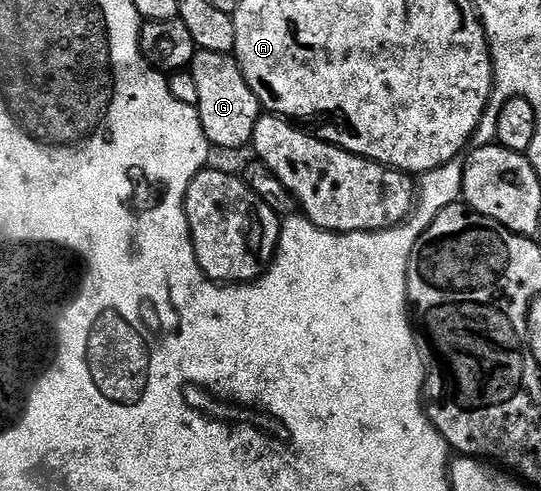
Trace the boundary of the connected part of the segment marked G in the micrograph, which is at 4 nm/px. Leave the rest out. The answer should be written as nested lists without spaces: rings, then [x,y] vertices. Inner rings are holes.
[[[199,50],[196,51],[195,61],[191,63],[189,71],[201,93],[197,107],[207,141],[216,149],[243,148],[246,144],[248,147],[255,139],[261,105],[249,82],[245,82],[238,63],[230,55],[222,56],[216,52]]]

